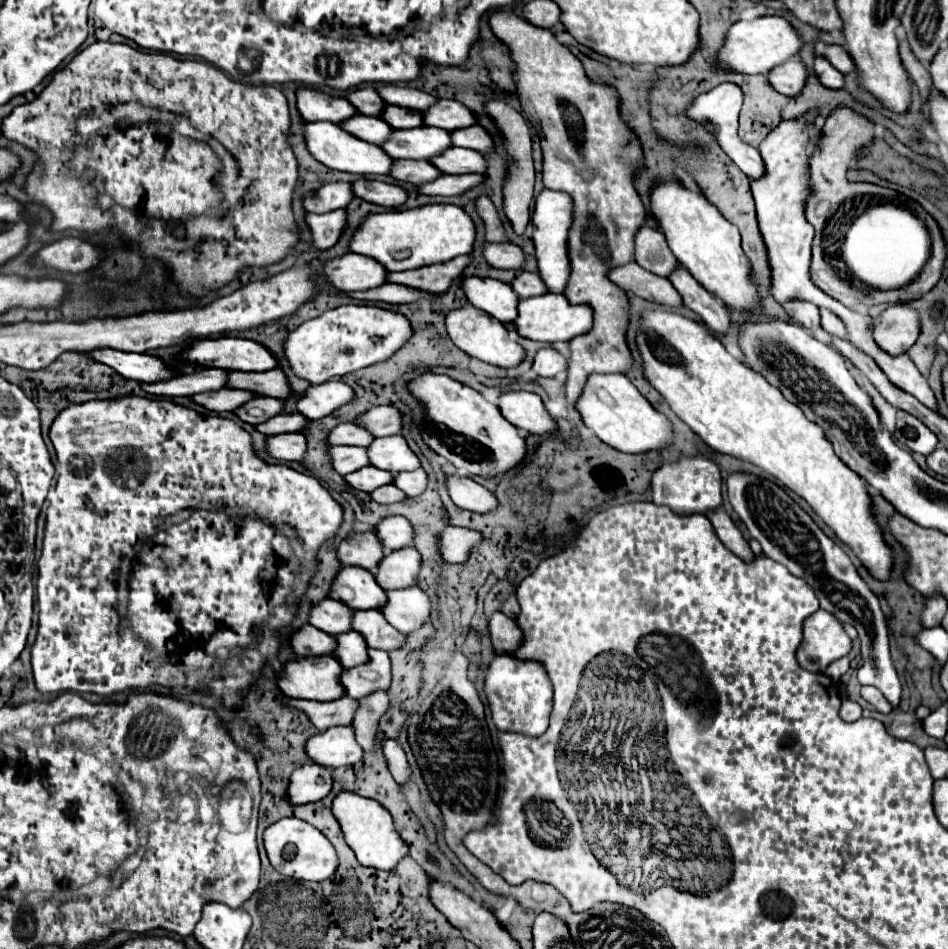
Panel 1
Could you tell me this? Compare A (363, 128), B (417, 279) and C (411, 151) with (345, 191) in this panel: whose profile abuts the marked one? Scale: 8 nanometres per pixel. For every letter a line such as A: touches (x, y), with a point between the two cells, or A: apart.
A: apart
B: apart
C: apart

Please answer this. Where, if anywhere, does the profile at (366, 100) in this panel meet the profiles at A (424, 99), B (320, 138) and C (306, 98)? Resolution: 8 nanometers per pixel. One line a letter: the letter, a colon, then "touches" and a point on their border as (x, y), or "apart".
A: touches (379, 94)
B: apart
C: touches (352, 104)

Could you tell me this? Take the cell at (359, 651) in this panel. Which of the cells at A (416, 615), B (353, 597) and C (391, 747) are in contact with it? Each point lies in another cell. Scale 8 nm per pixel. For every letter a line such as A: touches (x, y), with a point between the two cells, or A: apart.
A: apart
B: apart
C: apart

